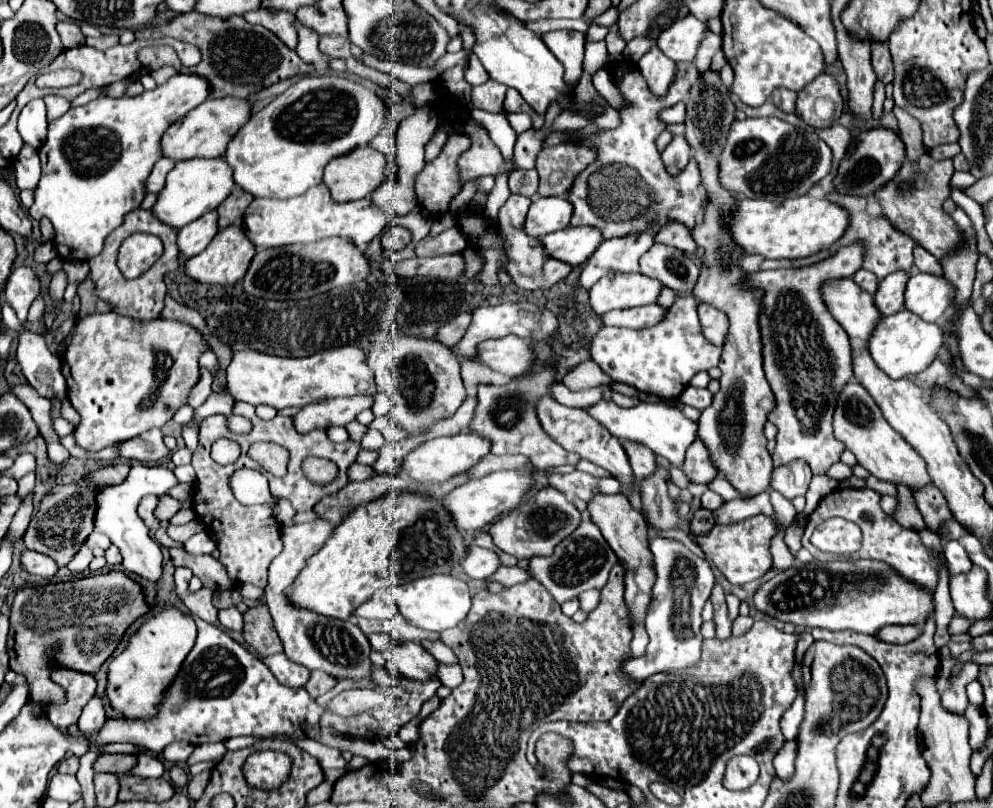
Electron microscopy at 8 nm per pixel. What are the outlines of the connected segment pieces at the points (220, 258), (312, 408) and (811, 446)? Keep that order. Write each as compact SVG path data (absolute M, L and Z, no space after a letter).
M229 225L225 229L221 229L213 241L207 245L205 251L201 251L199 255L191 257L185 265L187 269L187 275L201 281L201 283L219 283L219 285L233 285L237 283L239 279L243 279L243 275L247 273L249 269L249 263L253 259L253 255L257 253L255 249L255 243L249 241L247 233L245 233L245 227L243 225Z
M355 395L355 397L335 397L323 399L305 405L295 415L295 425L299 431L311 431L315 427L333 427L333 425L347 425L357 417L359 411L373 406L373 397Z
M843 247L833 257L801 269L777 269L777 271L759 271L749 273L747 287L759 287L765 291L763 313L761 313L761 335L763 335L763 359L765 359L765 375L775 395L775 409L767 415L767 419L777 427L777 447L773 453L773 465L785 465L795 459L803 459L813 475L823 475L833 463L839 461L845 451L843 443L839 443L833 435L833 409L835 409L835 393L839 393L845 383L851 379L851 351L849 337L843 327L833 319L825 301L821 299L821 285L827 279L847 279L859 271L859 247Z

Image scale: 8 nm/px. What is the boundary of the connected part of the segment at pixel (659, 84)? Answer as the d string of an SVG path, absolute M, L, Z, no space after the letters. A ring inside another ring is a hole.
M653 47L647 55L641 57L641 73L647 79L649 91L657 97L663 97L677 73L677 63L667 59L657 47Z

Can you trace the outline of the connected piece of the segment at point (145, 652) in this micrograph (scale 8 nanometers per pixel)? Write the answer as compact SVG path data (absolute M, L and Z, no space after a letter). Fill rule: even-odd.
M165 605L163 611L147 619L135 635L129 637L127 647L121 655L117 655L109 665L109 681L107 681L107 695L111 699L113 709L121 715L131 717L151 717L155 713L155 705L159 703L159 695L165 691L167 683L179 671L183 659L195 645L197 625L195 621L179 611L173 605Z

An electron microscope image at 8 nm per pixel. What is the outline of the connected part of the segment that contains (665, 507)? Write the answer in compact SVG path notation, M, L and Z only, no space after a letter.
M657 465L657 471L639 483L643 515L647 517L647 523L651 523L657 529L689 529L689 523L677 515L675 505L667 495L667 479L669 471Z

